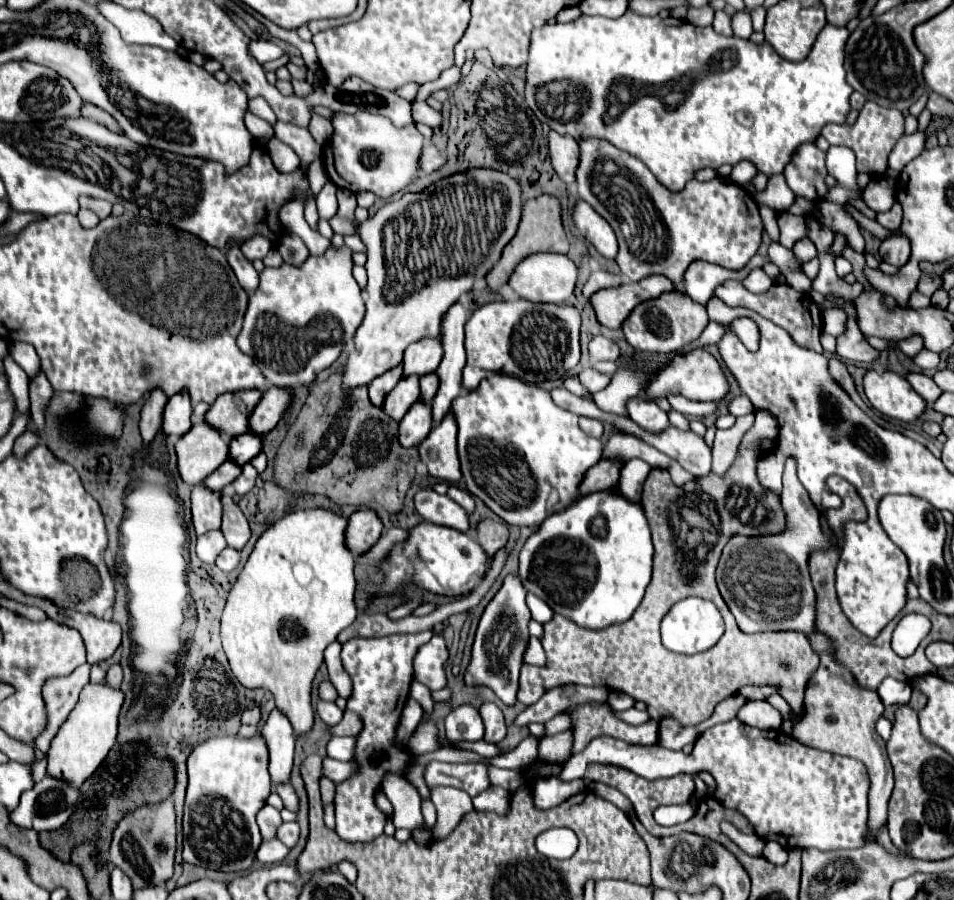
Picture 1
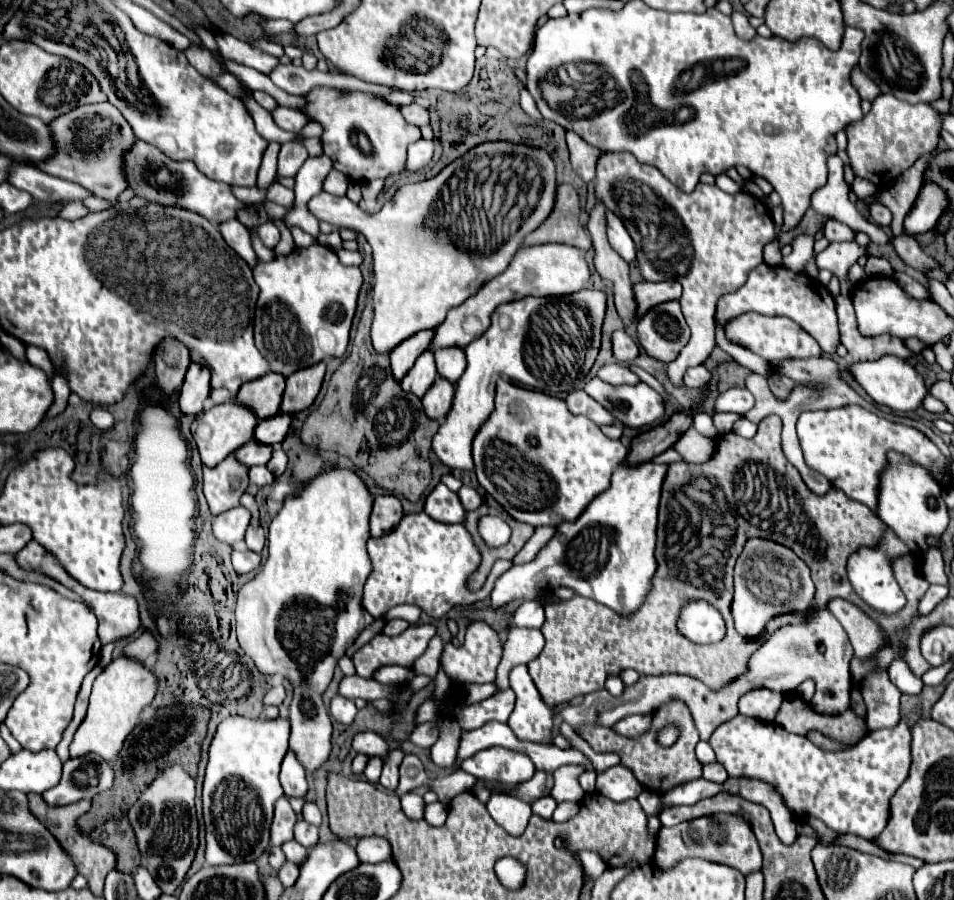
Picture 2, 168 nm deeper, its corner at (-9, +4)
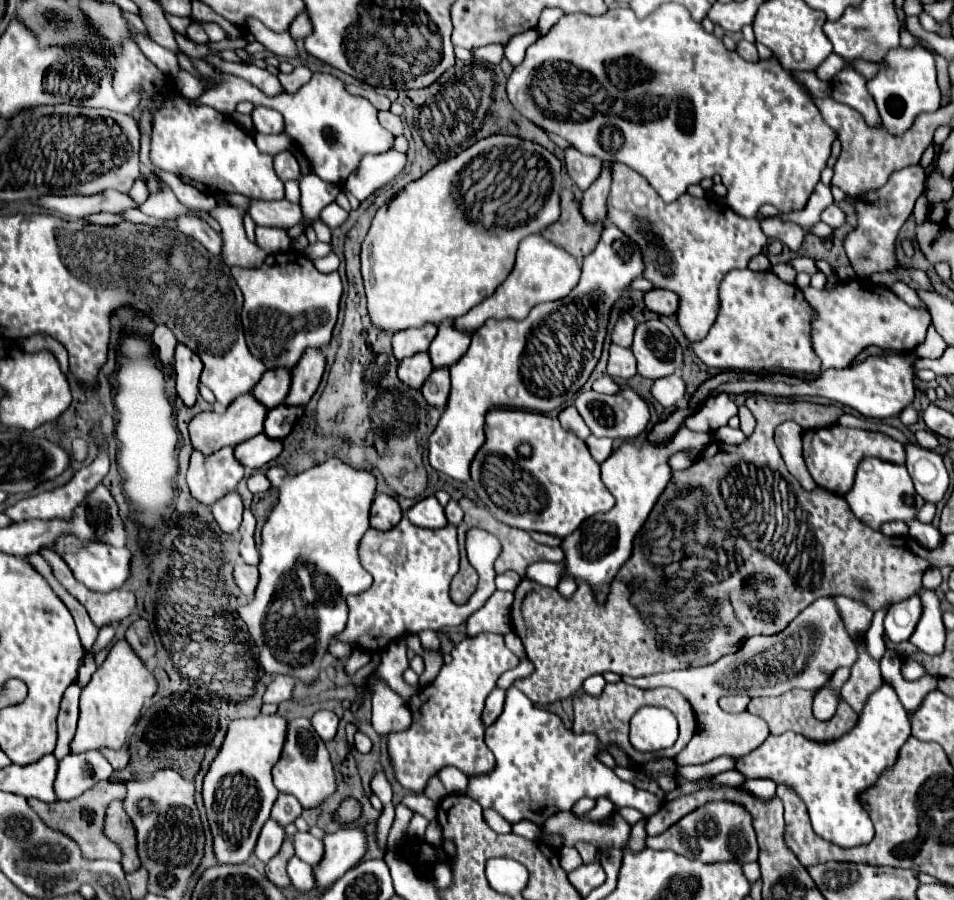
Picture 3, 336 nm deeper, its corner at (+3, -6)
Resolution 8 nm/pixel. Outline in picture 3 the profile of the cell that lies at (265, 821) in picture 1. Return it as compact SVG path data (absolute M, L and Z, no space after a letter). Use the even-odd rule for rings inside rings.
M268 819L266 825L262 827L262 833L258 837L258 843L256 843L256 857L264 863L268 863L278 851L280 851L280 845L282 841L286 839L286 833L282 827L278 827L278 823L274 823L274 819Z

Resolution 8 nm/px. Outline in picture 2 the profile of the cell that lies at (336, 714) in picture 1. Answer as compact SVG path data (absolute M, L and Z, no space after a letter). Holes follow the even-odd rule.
M336 695L330 703L330 715L334 721L338 723L344 723L344 725L350 725L356 717L356 705L354 701L342 697L342 695Z

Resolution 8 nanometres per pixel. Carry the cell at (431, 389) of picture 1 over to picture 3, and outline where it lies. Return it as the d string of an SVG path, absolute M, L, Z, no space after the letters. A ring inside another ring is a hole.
M452 321L438 327L438 335L434 337L428 355L434 367L452 367L468 349L470 335L460 333L452 327Z

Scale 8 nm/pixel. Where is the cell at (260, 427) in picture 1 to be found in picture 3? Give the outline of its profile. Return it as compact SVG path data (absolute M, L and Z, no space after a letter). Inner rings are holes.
M306 351L302 359L292 369L292 385L284 399L284 405L288 407L304 407L314 391L318 389L318 383L322 379L326 361L322 351Z

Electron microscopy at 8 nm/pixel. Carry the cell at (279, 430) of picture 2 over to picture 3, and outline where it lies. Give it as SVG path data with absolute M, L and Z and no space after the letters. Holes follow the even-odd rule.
M278 405L268 411L266 421L264 421L264 435L270 435L270 439L284 439L294 423L302 417L304 407L286 407Z

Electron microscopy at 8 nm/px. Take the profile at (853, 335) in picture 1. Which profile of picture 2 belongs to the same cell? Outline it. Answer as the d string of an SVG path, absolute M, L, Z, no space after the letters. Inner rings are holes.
M838 295L836 311L838 311L838 323L840 323L840 339L842 339L842 345L848 349L850 361L872 361L882 357L884 353L896 355L900 359L910 359L916 355L904 345L902 339L894 335L862 337L862 333L858 333L858 327L856 327L856 317L854 317L850 297Z

